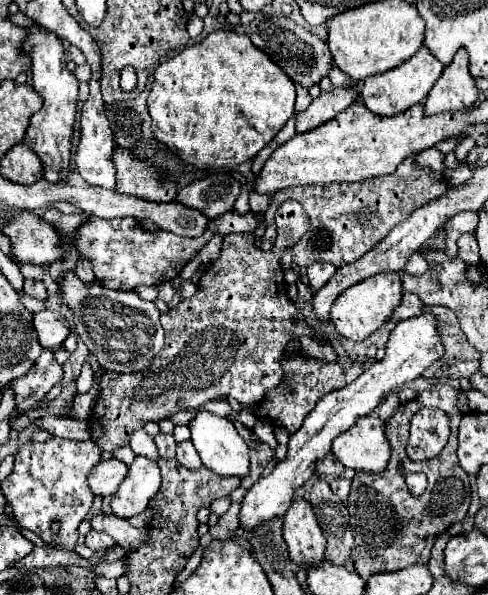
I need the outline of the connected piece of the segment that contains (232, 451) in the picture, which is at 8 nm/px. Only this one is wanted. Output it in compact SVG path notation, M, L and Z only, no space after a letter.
M202 408L190 420L188 428L192 432L192 442L194 442L200 458L202 458L202 464L206 468L210 468L212 472L216 472L220 476L238 476L238 478L248 476L248 464L250 464L248 446L246 446L244 438L238 434L236 426L228 418L216 416L216 414Z

